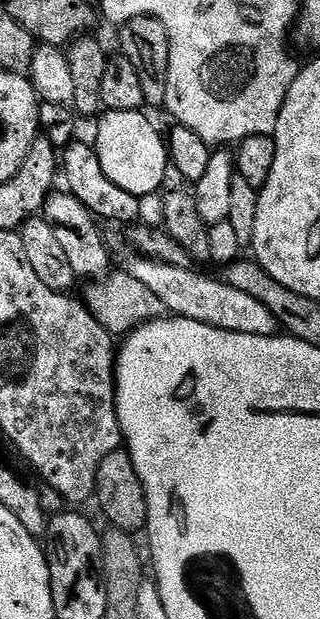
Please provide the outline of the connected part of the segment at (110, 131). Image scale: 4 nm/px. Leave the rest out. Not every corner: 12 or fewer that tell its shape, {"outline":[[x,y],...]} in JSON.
{"outline":[[107,110],[94,146],[106,177],[159,192],[167,142],[142,111]]}

